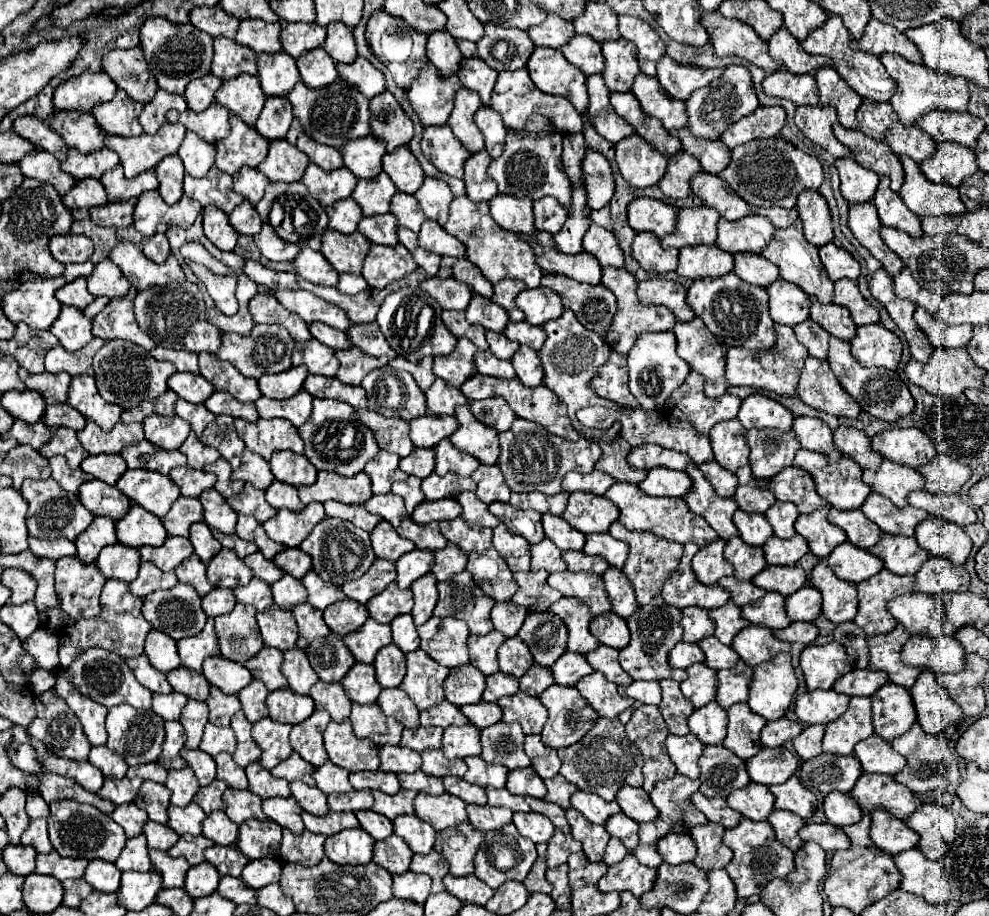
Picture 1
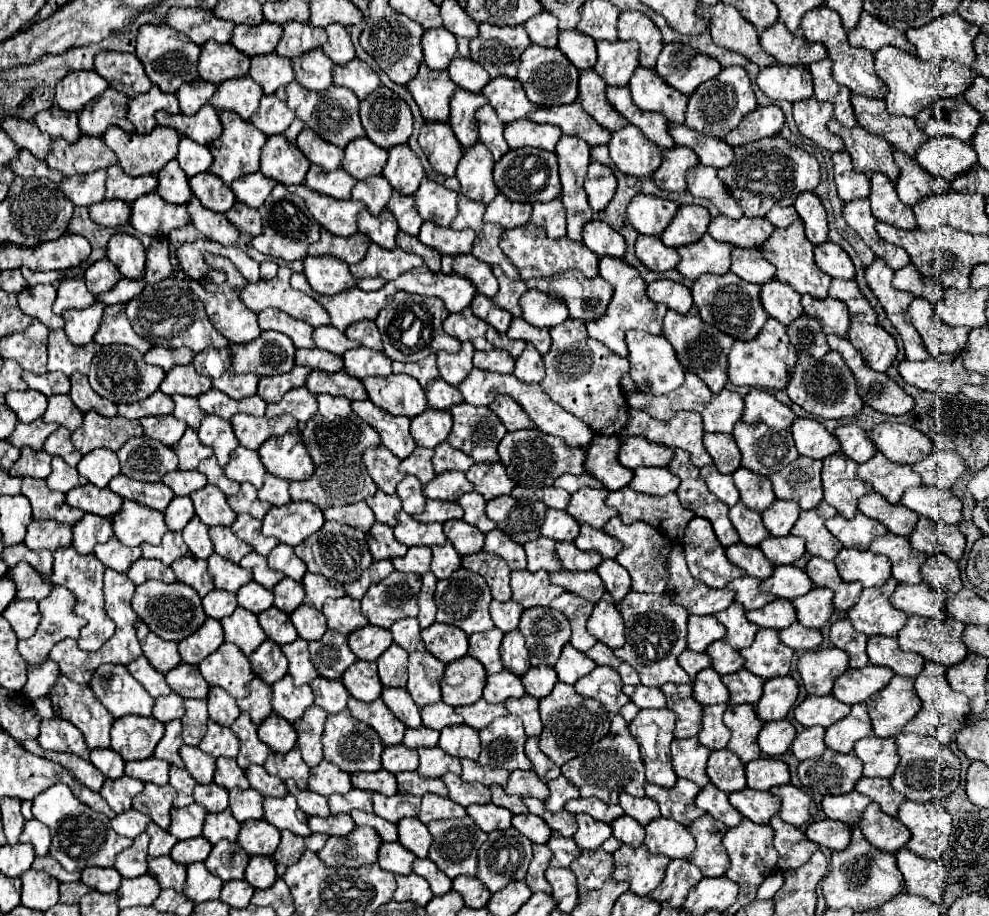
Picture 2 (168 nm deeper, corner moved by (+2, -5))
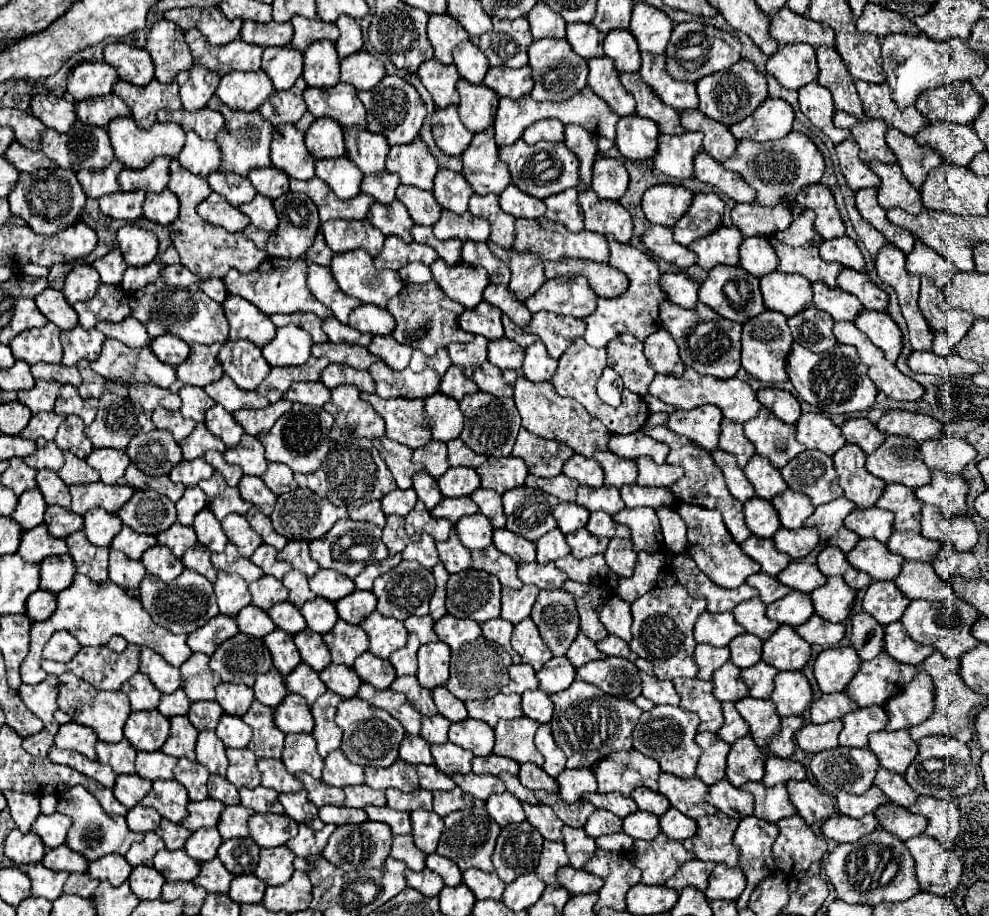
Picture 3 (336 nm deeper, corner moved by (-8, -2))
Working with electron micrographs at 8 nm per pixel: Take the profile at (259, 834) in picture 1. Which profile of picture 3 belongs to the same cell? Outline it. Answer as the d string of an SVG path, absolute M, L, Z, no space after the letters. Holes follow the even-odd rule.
M253 814L249 820L249 836L259 848L283 846L297 834L297 822L285 814Z

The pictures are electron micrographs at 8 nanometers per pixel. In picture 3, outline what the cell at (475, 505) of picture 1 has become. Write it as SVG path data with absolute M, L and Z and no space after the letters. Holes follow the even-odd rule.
M479 488L471 494L471 500L479 506L479 512L485 514L493 528L505 528L505 512L503 512L503 504L501 504L501 496L495 494L493 490L485 490L485 488Z

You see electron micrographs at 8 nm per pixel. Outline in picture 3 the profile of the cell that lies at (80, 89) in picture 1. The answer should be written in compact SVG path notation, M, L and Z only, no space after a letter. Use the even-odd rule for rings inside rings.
M83 62L71 72L67 92L75 102L93 96L107 96L117 80L119 76L115 68L111 68L107 62Z

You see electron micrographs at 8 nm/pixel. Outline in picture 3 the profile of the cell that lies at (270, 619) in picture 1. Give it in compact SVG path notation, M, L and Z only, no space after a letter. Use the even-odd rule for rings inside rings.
M281 602L281 604L275 604L273 608L269 608L269 618L275 622L277 628L285 630L287 634L297 634L301 630L307 628L305 624L305 618L303 614L299 612L299 608L291 606L289 602Z

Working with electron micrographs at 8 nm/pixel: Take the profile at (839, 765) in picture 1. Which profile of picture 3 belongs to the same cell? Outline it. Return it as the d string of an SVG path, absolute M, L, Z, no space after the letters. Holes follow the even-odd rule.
M837 746L837 748L829 748L829 750L815 754L811 760L811 772L813 772L817 784L827 792L845 790L849 794L863 794L871 788L877 770L879 770L877 756L869 748Z

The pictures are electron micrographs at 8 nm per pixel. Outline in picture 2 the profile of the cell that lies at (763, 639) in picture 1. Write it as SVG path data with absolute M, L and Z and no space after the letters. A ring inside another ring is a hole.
M759 629L753 645L741 649L739 653L745 659L745 669L763 679L773 679L785 677L789 673L795 651L783 645L783 641L779 639L779 631Z

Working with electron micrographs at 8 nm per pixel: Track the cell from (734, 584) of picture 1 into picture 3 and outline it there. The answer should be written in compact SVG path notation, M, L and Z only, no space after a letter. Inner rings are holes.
M757 572L757 574L749 576L749 578L747 578L747 584L759 590L759 598L761 598L765 604L771 604L771 602L775 602L775 600L779 600L779 598L783 598L783 596L787 596L787 594L791 592L787 586L779 584L777 578L767 576L767 574L763 574L763 572Z

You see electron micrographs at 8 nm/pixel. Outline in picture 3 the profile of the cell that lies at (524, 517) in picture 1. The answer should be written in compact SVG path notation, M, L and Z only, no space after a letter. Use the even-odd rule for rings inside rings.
M513 488L503 494L507 530L535 542L549 530L557 528L553 510L559 500L539 488Z

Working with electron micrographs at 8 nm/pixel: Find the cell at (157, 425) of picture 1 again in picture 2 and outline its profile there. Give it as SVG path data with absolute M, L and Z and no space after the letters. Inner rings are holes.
M165 415L165 417L143 417L141 425L145 429L145 435L151 439L157 439L169 447L173 447L181 435L185 433L187 425L179 419L175 419L173 415Z

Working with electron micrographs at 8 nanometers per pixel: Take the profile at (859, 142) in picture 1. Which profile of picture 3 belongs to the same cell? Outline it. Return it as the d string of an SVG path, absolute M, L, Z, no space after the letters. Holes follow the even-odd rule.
M841 110L835 112L833 124L839 128L845 128L853 134L853 138L859 144L859 156L863 162L879 160L883 164L895 162L895 154L885 142L885 134L889 126L883 120L873 120L873 118L855 118L851 114L845 114Z

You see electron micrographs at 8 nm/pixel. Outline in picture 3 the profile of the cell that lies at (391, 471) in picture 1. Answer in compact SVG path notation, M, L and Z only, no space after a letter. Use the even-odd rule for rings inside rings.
M387 436L375 438L373 444L379 450L379 454L381 454L383 462L387 464L387 468L391 470L397 486L399 488L411 488L413 486L411 478L417 472L415 464L411 462L413 450L399 444L399 442L395 442L395 440L391 440L391 438L387 438Z

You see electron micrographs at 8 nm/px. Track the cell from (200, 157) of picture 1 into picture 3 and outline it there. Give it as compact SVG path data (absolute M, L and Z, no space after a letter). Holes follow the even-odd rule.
M187 132L187 142L177 160L197 176L209 176L221 164L219 146L213 140L201 140L195 132Z

